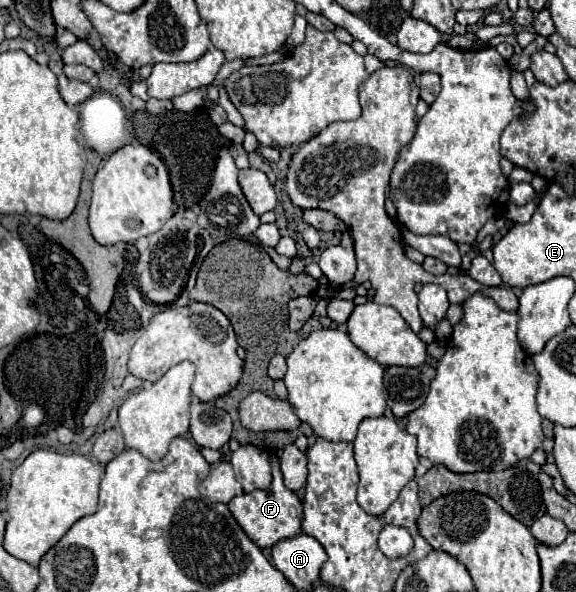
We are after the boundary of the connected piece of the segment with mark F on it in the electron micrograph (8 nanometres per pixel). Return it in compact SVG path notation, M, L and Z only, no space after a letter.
M276 455L270 457L270 465L272 465L272 485L268 489L256 489L252 493L238 495L228 503L238 525L246 531L246 535L260 549L272 547L274 543L278 543L282 539L298 535L300 523L302 523L302 501L298 499L298 495L294 491L286 489L284 479L282 479L282 471L280 471L280 459Z

